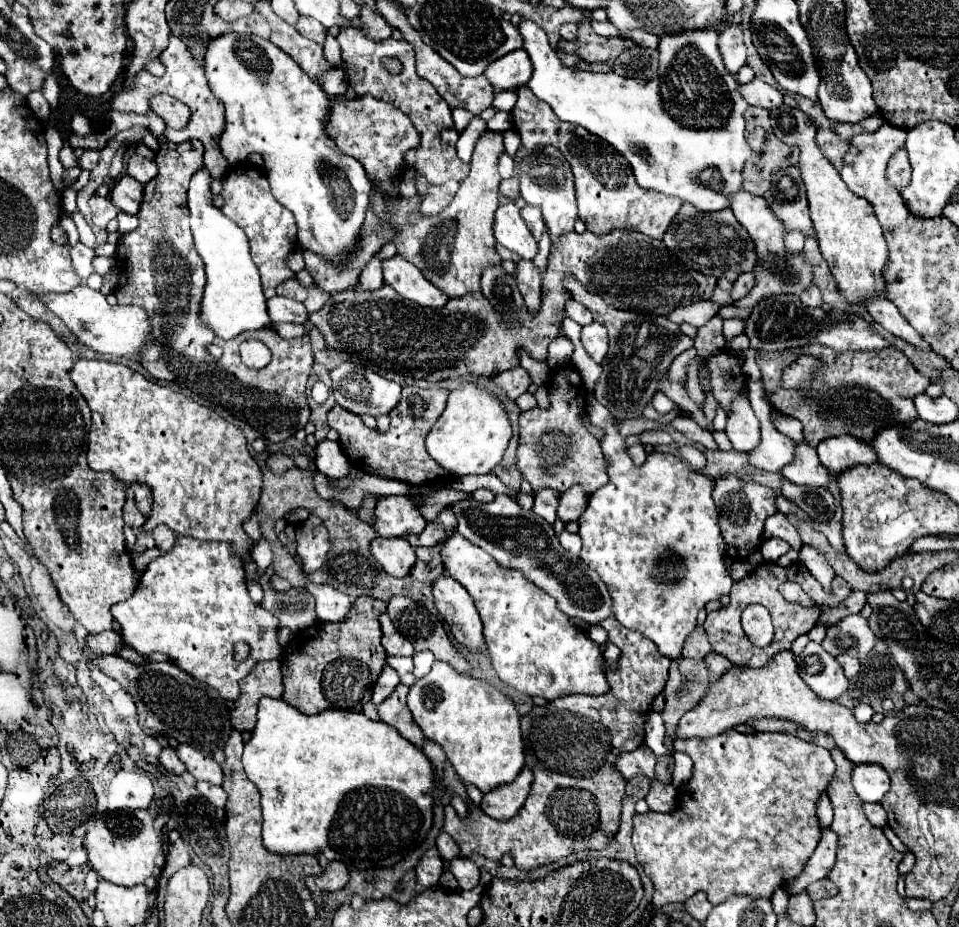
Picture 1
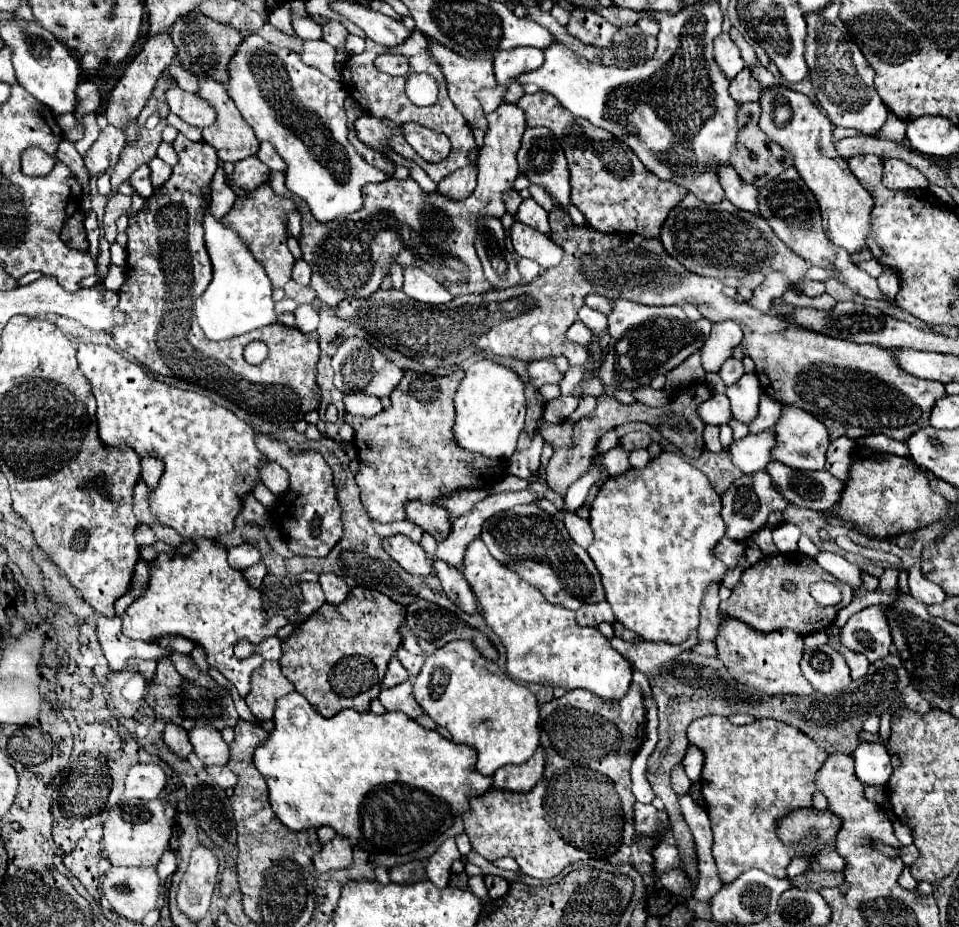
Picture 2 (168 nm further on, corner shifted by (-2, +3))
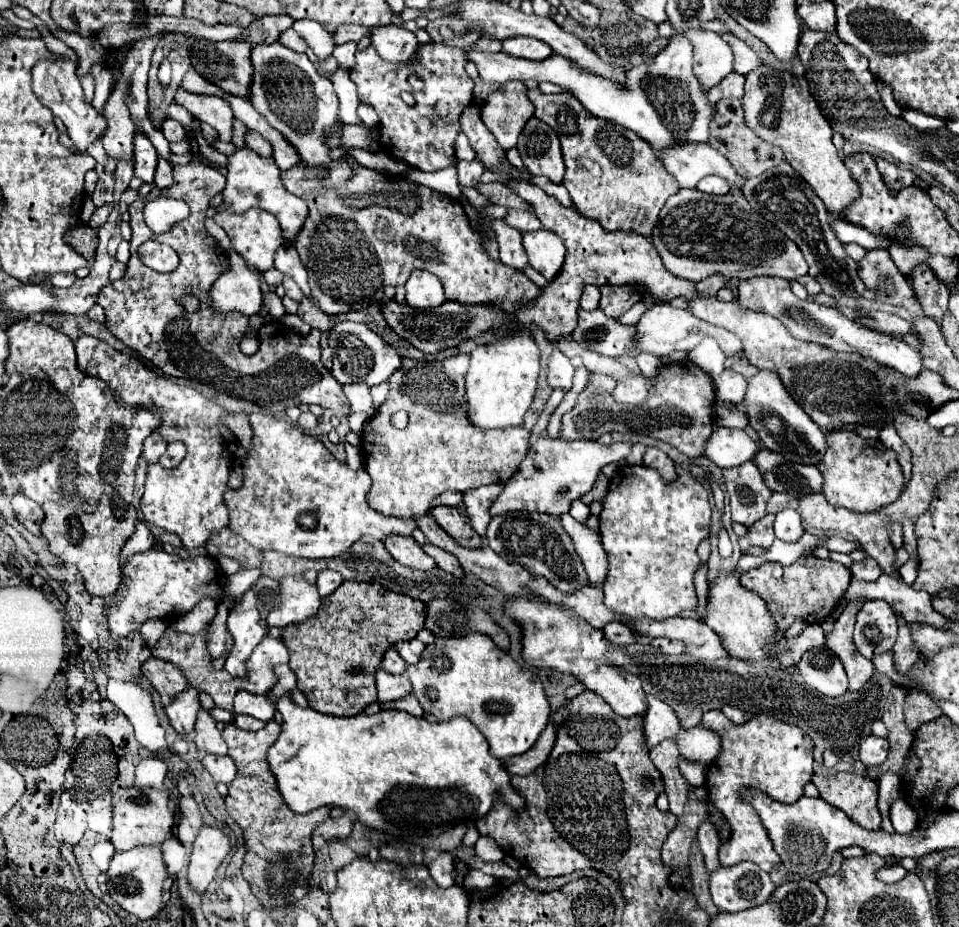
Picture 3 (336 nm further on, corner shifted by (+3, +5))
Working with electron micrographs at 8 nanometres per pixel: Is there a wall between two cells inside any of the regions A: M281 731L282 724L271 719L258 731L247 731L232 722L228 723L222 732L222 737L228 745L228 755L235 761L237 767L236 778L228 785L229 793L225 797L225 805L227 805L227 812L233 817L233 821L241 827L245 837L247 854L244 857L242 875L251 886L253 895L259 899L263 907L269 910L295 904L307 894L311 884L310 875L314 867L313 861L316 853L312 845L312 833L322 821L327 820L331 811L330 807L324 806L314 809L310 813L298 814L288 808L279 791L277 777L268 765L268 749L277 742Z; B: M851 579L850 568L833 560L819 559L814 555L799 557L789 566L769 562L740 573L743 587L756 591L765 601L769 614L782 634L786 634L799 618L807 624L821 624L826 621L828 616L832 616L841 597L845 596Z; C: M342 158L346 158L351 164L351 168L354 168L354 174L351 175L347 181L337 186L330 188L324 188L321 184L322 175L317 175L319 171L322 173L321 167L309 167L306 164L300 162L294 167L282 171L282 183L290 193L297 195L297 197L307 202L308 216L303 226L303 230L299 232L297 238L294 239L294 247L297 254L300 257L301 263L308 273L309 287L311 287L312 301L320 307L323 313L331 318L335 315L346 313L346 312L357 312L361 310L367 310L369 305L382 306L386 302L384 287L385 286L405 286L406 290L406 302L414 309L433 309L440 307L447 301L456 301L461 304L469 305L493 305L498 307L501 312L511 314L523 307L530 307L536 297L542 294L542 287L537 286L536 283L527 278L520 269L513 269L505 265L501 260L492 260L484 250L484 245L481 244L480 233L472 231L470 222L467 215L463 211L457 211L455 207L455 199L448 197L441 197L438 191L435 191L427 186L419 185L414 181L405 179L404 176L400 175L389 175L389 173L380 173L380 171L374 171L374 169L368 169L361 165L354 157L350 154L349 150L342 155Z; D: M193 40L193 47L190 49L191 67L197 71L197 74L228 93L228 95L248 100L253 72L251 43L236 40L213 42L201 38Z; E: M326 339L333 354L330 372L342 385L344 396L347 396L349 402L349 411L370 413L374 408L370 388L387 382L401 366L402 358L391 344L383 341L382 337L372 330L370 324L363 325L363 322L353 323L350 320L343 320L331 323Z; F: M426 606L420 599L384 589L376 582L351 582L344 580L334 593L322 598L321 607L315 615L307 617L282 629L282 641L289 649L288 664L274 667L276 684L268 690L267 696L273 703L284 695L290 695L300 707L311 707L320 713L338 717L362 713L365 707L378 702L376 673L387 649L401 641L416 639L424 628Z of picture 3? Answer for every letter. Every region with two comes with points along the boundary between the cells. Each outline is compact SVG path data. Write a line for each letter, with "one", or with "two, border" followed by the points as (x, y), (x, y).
A: one
B: one
C: two, border (405, 285), (404, 283), (408, 277), (416, 269), (426, 269), (438, 278), (446, 299)
D: one
E: two, border (342, 385), (351, 382), (363, 382), (370, 387)
F: two, border (288, 664), (294, 673), (297, 688), (308, 705)

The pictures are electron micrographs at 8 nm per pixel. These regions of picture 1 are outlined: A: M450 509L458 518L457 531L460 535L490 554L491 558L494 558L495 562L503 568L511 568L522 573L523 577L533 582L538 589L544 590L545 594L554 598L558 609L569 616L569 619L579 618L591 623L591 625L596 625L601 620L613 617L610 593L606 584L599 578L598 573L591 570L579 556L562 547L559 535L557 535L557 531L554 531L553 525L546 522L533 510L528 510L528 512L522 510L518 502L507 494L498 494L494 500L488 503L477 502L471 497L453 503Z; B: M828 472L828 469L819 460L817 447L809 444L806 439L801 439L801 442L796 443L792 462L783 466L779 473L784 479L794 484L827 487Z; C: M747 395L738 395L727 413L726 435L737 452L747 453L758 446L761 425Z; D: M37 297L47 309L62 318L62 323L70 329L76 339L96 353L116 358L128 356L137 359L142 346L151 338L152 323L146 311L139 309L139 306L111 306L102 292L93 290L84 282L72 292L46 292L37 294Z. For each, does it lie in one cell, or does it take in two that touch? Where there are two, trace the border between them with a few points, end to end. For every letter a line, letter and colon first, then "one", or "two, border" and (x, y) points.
A: one
B: one
C: one
D: one

